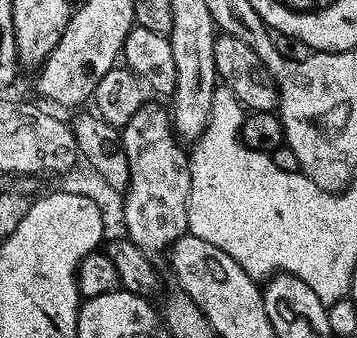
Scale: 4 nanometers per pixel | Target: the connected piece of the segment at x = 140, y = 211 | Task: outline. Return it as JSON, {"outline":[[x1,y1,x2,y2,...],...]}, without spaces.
{"outline":[[145,100,134,112,129,122,120,130,120,139,126,152,126,160,130,164,130,180,124,200,124,224,123,229,127,237,132,239,138,248,145,252,152,250,164,250,175,247,178,239,189,233,188,228,188,201,190,200,190,188,192,187,192,167,189,155,184,154,181,139,178,137,173,124,172,116,167,105,160,102]]}

